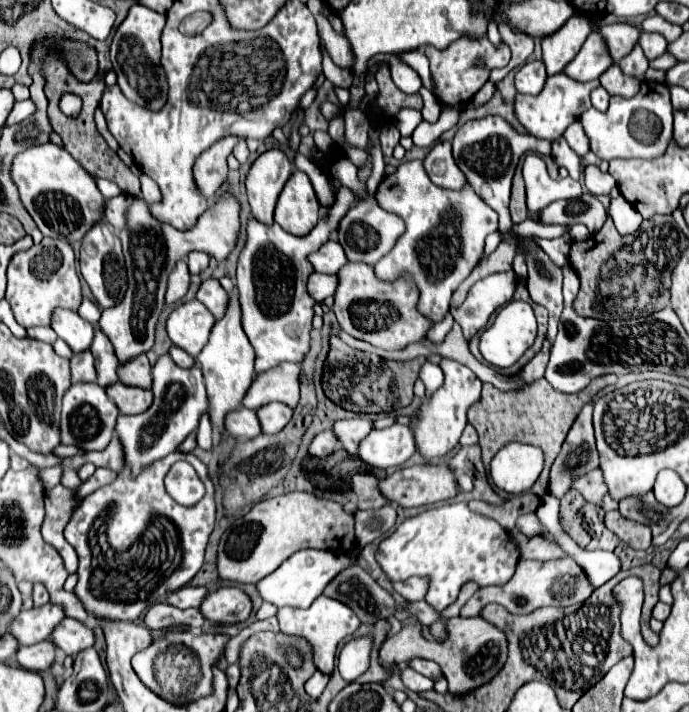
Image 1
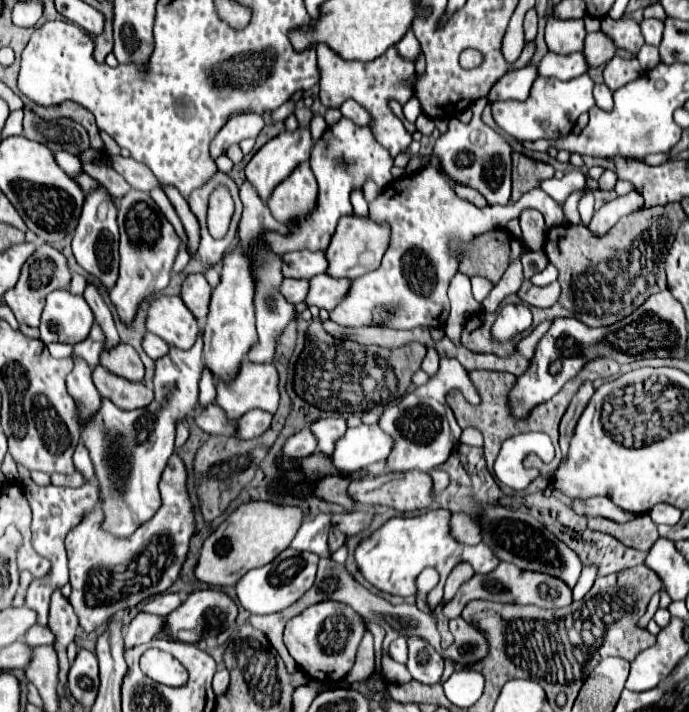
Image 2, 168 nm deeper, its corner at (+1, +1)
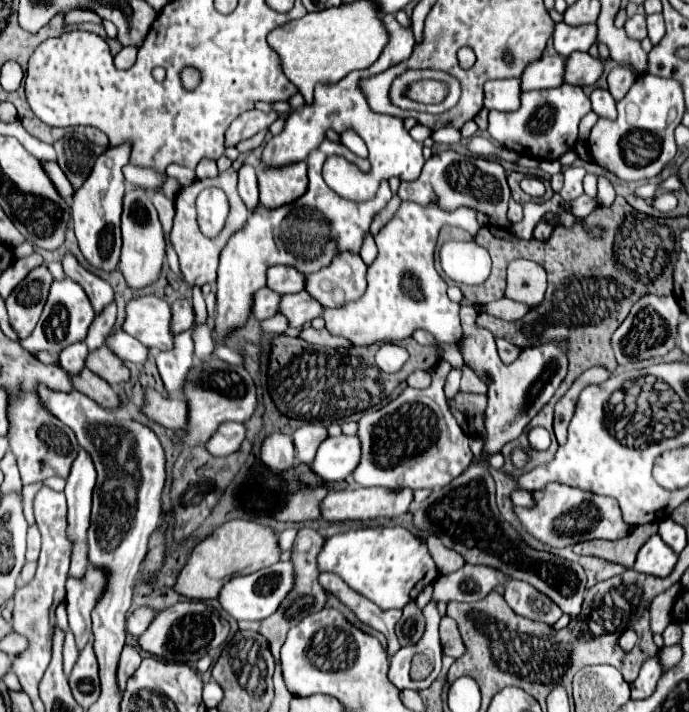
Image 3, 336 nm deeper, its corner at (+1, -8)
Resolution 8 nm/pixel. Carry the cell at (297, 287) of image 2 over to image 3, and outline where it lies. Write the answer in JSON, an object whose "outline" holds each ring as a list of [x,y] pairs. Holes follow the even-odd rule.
{"outline":[[[264,287],[258,291],[258,295],[254,295],[254,317],[256,319],[268,319],[272,315],[278,313],[280,309],[280,299],[282,295]]]}

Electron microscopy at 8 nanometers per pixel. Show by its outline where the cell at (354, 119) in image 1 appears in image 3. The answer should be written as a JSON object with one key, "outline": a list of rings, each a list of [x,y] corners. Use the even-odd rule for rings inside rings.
{"outline":[[[324,139],[320,147],[316,147],[306,163],[308,163],[308,191],[294,203],[286,207],[278,207],[274,211],[266,211],[260,207],[250,215],[246,225],[230,237],[228,245],[222,249],[220,267],[218,267],[218,283],[216,283],[216,317],[214,317],[214,333],[218,341],[226,341],[226,335],[232,335],[238,327],[244,327],[252,317],[254,295],[258,289],[266,287],[266,271],[278,263],[292,263],[298,271],[310,275],[330,263],[338,251],[360,251],[362,237],[370,227],[372,217],[392,199],[392,189],[388,181],[382,181],[374,199],[364,203],[354,203],[342,199],[322,179],[322,165],[330,155],[346,157],[348,161],[358,161],[344,143],[334,143]]]}

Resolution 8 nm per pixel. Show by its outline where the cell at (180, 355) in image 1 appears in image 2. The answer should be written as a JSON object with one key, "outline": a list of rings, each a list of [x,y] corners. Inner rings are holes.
{"outline":[[[150,332],[144,334],[144,338],[142,338],[142,348],[144,348],[144,352],[146,352],[152,360],[158,360],[158,358],[162,358],[162,356],[168,354],[168,344],[162,342],[162,338],[158,338],[158,336],[150,334]]]}

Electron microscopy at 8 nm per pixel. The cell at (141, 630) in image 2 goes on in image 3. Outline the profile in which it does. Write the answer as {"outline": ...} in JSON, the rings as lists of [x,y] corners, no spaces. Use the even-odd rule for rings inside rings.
{"outline":[[[124,645],[122,657],[120,657],[120,665],[118,665],[118,683],[124,691],[126,687],[126,679],[136,671],[136,665],[142,661],[140,657],[140,649],[138,645]]]}

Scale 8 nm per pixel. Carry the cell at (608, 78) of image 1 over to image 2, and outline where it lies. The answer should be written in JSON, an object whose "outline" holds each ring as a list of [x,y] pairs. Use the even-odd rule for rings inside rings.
{"outline":[[[614,56],[614,58],[606,64],[606,68],[604,68],[604,82],[606,82],[606,86],[614,92],[614,90],[618,90],[620,86],[636,80],[636,78],[642,76],[642,74],[644,74],[644,70],[642,70],[642,66],[638,64],[638,60],[624,60],[624,58]]]}

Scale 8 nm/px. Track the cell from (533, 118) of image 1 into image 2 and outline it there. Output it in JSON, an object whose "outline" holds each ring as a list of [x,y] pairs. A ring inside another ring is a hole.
{"outline":[[[582,74],[568,82],[562,82],[556,78],[536,78],[528,100],[524,100],[524,102],[518,102],[518,100],[492,102],[492,118],[508,136],[512,136],[516,140],[562,138],[572,132],[578,116],[588,112],[594,106],[592,86],[594,86],[594,82],[588,74]]]}

